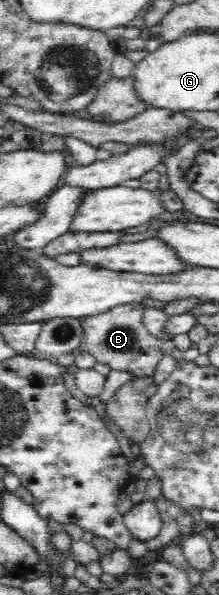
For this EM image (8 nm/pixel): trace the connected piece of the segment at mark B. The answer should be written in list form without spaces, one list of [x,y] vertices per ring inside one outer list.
[[[124,304],[95,316],[79,318],[87,352],[98,363],[106,363],[114,371],[130,371],[136,378],[152,376],[158,361],[162,359],[162,342],[146,329],[142,321],[142,309],[142,305]]]

